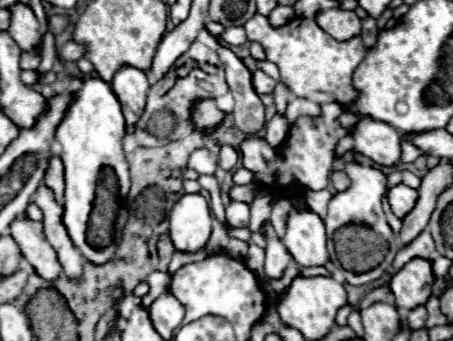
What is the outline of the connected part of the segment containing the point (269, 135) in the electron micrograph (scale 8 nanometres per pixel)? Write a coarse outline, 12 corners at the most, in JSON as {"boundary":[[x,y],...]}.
{"boundary":[[276,113],[266,125],[266,139],[280,145],[288,133],[288,121]]}

